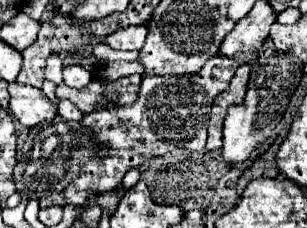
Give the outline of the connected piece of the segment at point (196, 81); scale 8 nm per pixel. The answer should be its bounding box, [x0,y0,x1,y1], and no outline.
[39,55,239,209]

